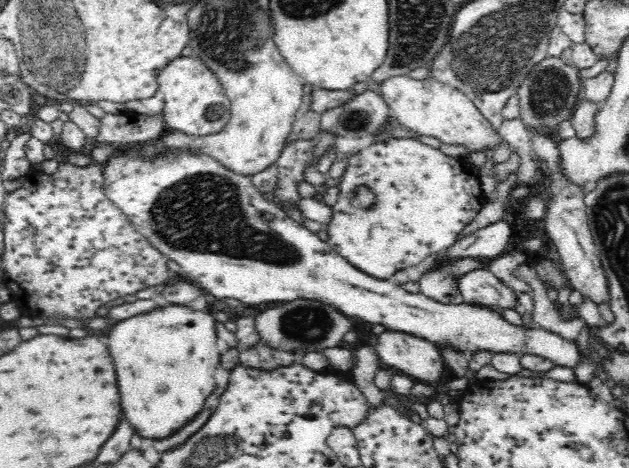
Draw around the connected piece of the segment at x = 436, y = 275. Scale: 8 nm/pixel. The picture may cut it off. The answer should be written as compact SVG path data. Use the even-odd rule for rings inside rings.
M461 259L456 263L449 263L444 267L433 269L423 274L418 281L421 287L421 294L436 300L438 303L452 305L463 304L465 301L456 287L456 276L468 274L476 269L484 268L481 260Z

